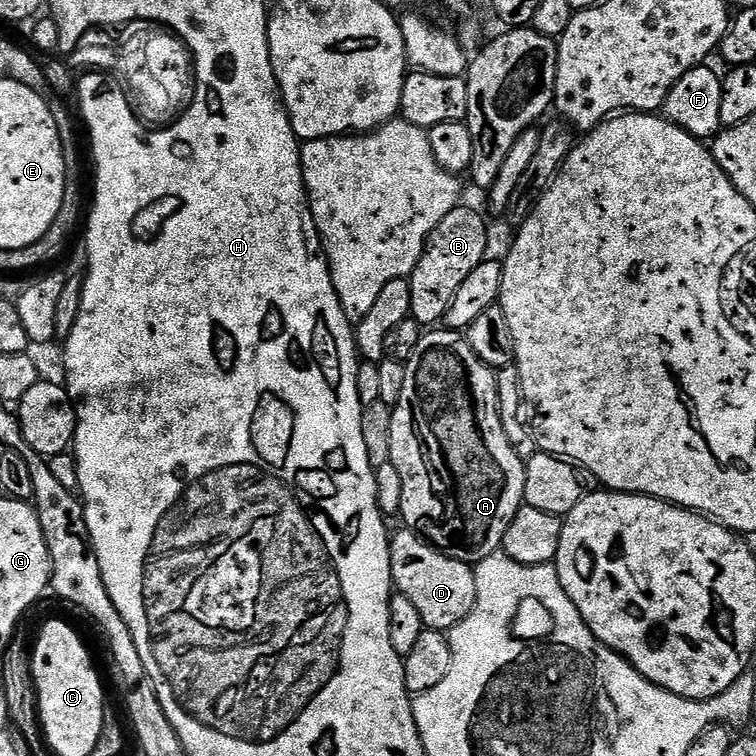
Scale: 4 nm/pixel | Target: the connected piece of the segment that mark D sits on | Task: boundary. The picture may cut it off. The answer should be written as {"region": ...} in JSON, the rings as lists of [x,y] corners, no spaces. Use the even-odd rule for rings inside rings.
{"region":[[[411,530],[391,537],[392,582],[395,591],[414,604],[425,629],[447,633],[474,610],[476,574],[473,565],[450,558]]]}

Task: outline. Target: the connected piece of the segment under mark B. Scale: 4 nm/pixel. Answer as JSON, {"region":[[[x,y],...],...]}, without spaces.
{"region":[[[458,206],[438,222],[438,226],[428,235],[418,266],[414,266],[408,280],[410,286],[410,316],[421,326],[436,326],[443,321],[454,294],[470,278],[475,268],[485,260],[488,252],[488,228],[484,220],[472,208]]]}

